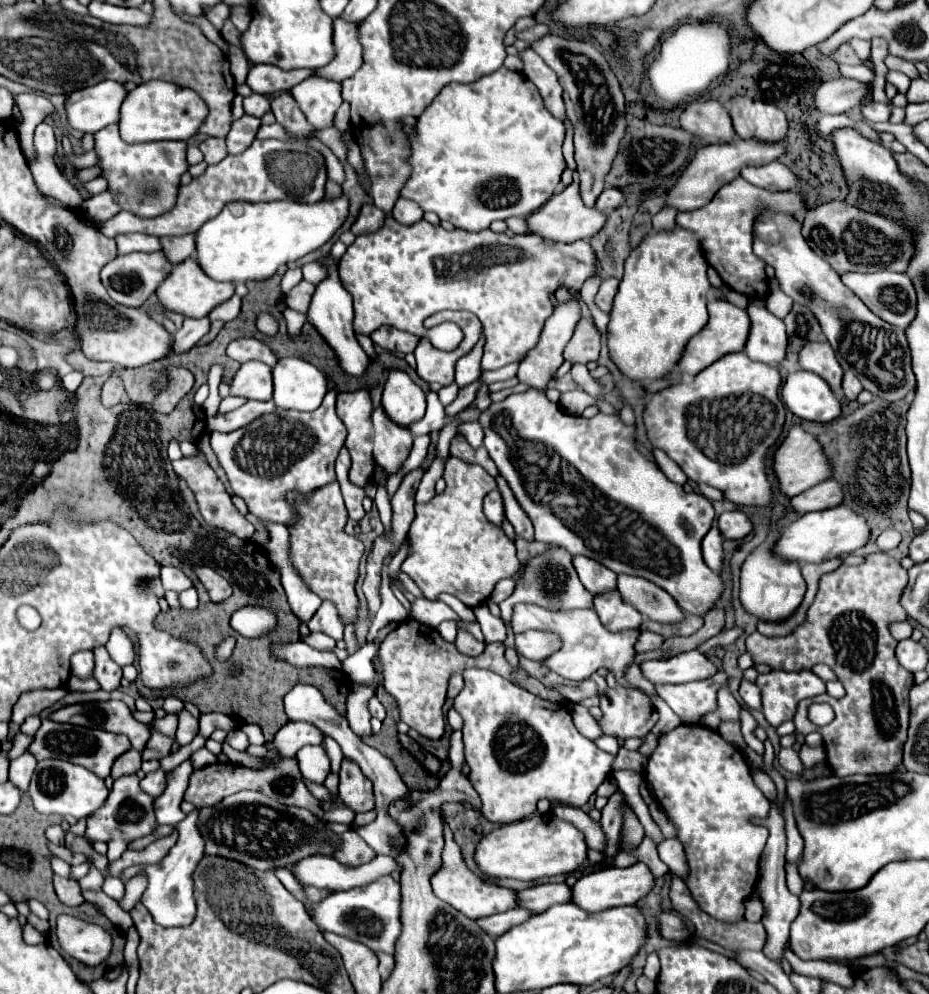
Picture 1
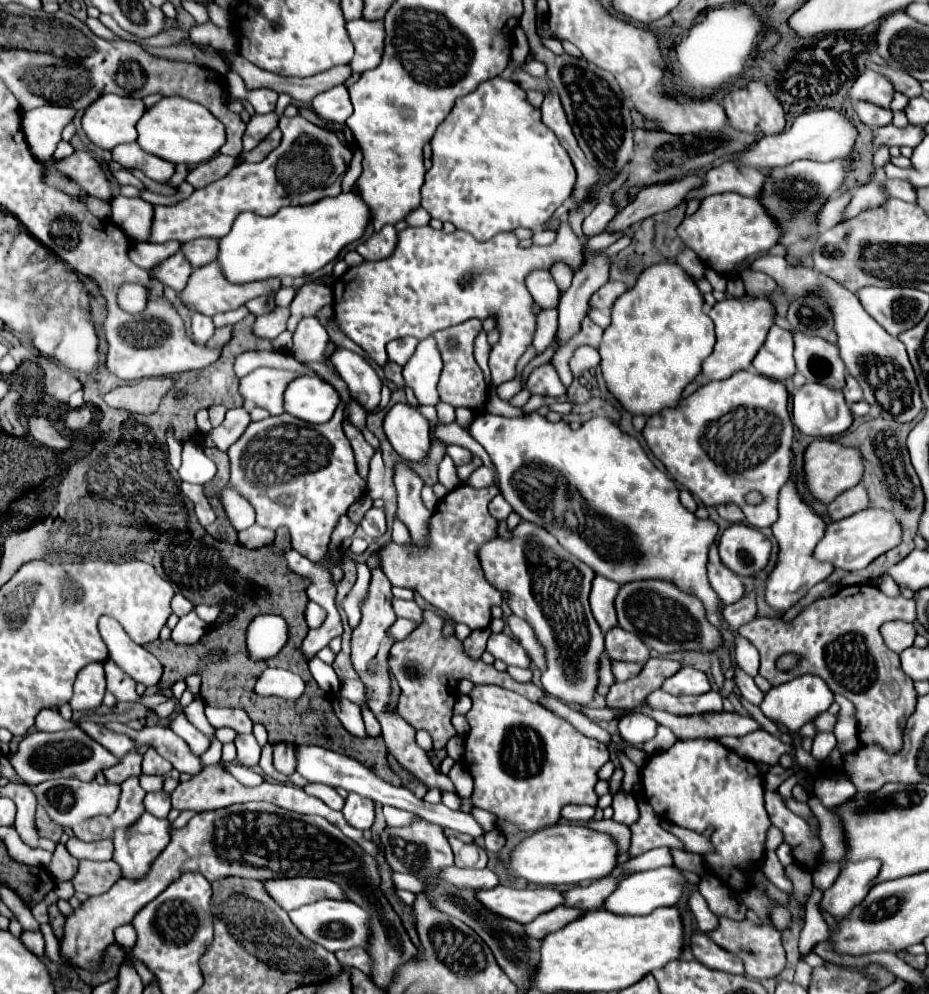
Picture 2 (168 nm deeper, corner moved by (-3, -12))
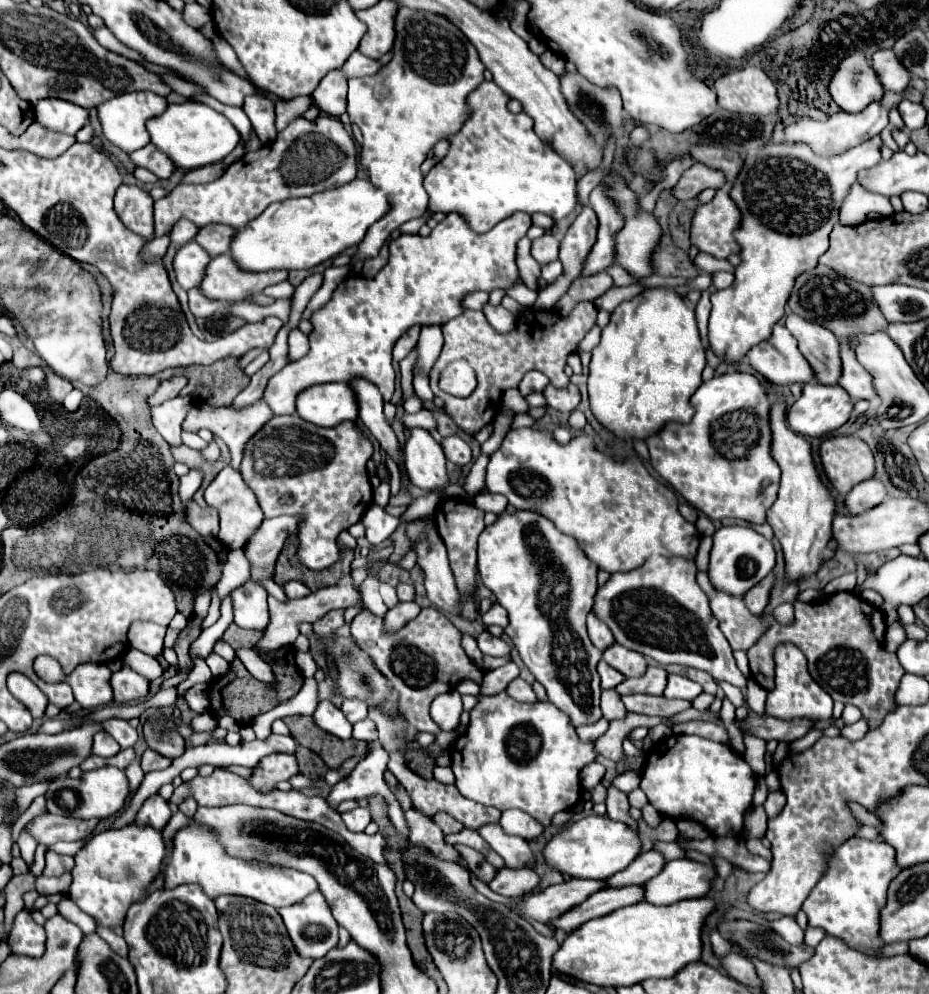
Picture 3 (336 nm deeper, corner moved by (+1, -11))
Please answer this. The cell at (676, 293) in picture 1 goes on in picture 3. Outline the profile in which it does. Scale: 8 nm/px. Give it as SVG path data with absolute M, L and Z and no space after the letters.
M648 289L642 295L624 301L614 313L610 323L602 329L602 341L592 351L588 399L590 411L596 421L610 431L618 441L646 441L662 431L666 423L690 423L694 409L690 397L702 385L702 371L706 353L698 335L694 311L672 289Z

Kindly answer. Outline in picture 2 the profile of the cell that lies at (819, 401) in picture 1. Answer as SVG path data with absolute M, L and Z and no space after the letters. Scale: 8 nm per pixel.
M806 382L794 392L792 422L802 434L832 438L850 428L852 412L848 410L842 392Z

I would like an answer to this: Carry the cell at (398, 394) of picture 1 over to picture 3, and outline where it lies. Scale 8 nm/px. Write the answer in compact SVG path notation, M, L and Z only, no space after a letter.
M410 429L412 435L404 445L404 465L410 481L422 491L440 493L440 501L446 499L444 487L448 483L446 457L438 441L424 429Z

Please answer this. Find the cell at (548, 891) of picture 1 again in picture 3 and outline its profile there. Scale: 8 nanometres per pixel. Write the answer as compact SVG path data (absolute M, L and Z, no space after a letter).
M652 849L642 853L626 871L620 871L618 875L612 875L608 881L608 887L622 887L622 885L644 885L648 879L658 875L662 867L666 865L666 859L660 851Z

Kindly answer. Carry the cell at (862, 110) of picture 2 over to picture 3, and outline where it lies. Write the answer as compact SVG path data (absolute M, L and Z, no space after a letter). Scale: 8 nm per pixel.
M862 51L844 57L834 71L828 91L846 113L858 113L872 101L882 99L882 83Z

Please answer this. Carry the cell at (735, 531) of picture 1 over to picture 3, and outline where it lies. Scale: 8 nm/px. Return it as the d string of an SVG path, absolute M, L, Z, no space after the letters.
M720 527L714 533L714 545L710 551L708 563L708 579L714 591L724 591L732 597L744 597L748 589L752 589L760 579L764 579L774 567L774 547L768 539L756 533L752 527Z

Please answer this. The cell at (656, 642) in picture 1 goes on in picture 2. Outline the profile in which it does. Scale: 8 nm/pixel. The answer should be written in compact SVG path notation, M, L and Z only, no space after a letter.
M612 662L612 668L614 668L614 678L616 682L622 682L622 680L628 680L628 678L634 678L640 670L642 670L642 664L640 662Z

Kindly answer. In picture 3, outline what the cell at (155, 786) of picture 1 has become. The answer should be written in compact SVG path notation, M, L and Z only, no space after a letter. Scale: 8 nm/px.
M152 795L144 801L144 805L138 809L134 823L136 825L148 825L154 827L156 831L162 831L166 827L166 823L170 821L170 807L168 801L164 801L160 795Z

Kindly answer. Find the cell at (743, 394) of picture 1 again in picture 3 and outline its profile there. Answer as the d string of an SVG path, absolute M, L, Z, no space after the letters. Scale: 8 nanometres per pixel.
M732 371L716 375L698 387L698 391L692 395L692 407L696 409L696 415L690 423L668 423L662 433L656 433L646 441L652 457L652 467L666 483L674 487L674 491L678 491L694 509L704 513L708 519L720 521L724 517L732 517L748 523L764 523L766 511L776 499L780 481L780 467L772 461L770 455L770 401L764 393L764 387L750 373Z

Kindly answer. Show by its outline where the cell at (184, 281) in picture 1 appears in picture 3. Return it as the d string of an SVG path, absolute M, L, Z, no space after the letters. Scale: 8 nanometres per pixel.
M224 253L210 261L204 281L200 283L200 291L204 295L210 295L212 299L242 301L250 295L260 293L270 285L286 281L286 277L288 277L288 271L284 269L264 271L264 273L246 271L236 265L230 253Z

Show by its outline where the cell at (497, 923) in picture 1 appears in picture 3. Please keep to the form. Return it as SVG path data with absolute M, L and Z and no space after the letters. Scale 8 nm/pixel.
M624 885L624 887L606 887L592 897L588 897L580 907L568 911L562 915L558 921L552 923L554 929L564 929L564 931L574 931L580 925L584 925L590 919L604 917L620 907L640 903L644 897L642 885Z

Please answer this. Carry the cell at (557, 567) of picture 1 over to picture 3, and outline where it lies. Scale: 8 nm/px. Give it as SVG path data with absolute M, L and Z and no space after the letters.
M502 511L498 519L488 525L478 539L478 571L482 583L496 595L496 601L508 611L512 623L526 625L526 631L516 631L516 637L510 637L518 649L522 661L532 671L536 681L540 681L548 693L548 701L554 703L560 711L570 717L572 727L590 725L602 719L600 709L600 677L596 673L596 663L602 653L592 647L586 633L586 615L592 609L594 591L598 589L596 573L598 567L586 557L578 547L572 535L566 535L556 529L556 525L534 511Z

